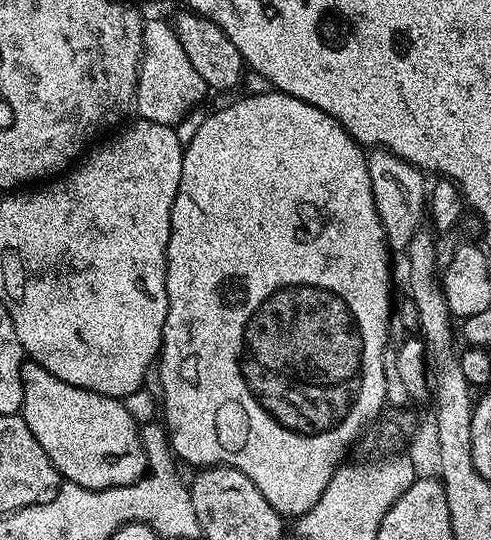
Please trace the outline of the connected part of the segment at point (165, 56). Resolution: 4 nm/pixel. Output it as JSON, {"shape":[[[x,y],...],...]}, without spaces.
{"shape":[[[146,19],[141,43],[141,69],[137,75],[136,115],[147,122],[174,125],[179,142],[184,146],[191,142],[191,138],[195,138],[199,126],[203,126],[206,113],[189,111],[205,95],[207,95],[207,89],[203,78],[195,74],[195,66],[191,66],[183,46],[179,46],[179,38],[172,23],[168,19]]]}

